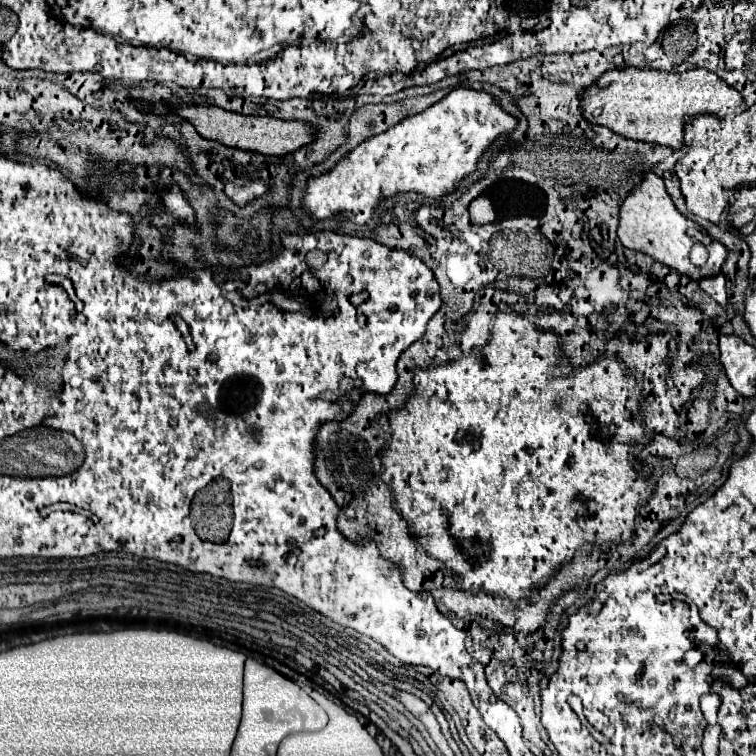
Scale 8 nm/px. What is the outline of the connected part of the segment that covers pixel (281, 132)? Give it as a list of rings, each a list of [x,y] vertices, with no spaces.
[[[181,105],[175,109],[175,115],[189,121],[197,133],[205,139],[219,141],[227,147],[239,147],[245,151],[255,151],[261,155],[287,155],[297,151],[303,145],[315,141],[315,127],[303,121],[283,121],[275,117],[253,117],[225,111],[221,107],[203,107],[203,105]]]

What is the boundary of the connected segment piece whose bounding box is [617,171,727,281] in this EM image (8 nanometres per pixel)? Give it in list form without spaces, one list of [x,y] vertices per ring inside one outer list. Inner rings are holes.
[[[653,171],[649,173],[643,173],[643,179],[639,185],[635,185],[629,195],[625,197],[625,201],[621,203],[621,209],[619,209],[619,227],[617,227],[617,237],[619,241],[627,247],[627,249],[635,249],[635,251],[643,251],[647,253],[649,257],[653,257],[655,261],[661,261],[663,265],[671,267],[671,269],[677,269],[679,273],[685,273],[689,275],[691,279],[699,281],[703,277],[709,277],[709,275],[717,275],[721,271],[721,265],[725,263],[725,257],[727,257],[727,249],[725,245],[721,245],[719,241],[711,239],[705,229],[701,229],[695,221],[683,217],[671,197],[667,195],[665,191],[665,185],[663,185],[663,179],[657,177]],[[693,245],[705,245],[707,251],[709,251],[709,259],[703,267],[697,267],[691,263],[689,259],[689,251]]]

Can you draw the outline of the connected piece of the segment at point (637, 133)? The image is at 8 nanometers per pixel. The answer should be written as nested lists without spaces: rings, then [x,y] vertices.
[[[611,69],[593,87],[585,87],[579,99],[585,121],[605,125],[621,137],[667,145],[673,151],[683,147],[683,117],[697,113],[727,113],[739,107],[743,97],[723,79],[707,69],[667,73],[659,69]]]

